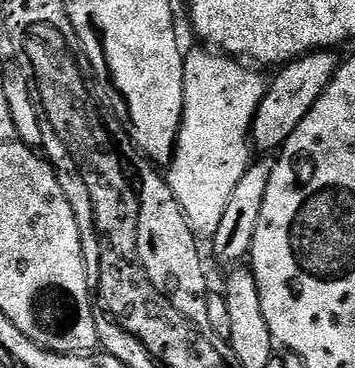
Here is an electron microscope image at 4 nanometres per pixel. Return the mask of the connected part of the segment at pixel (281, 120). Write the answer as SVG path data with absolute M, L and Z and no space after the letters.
M331 50L310 51L301 59L285 63L275 72L276 80L267 84L262 101L252 119L251 142L260 151L279 152L288 138L302 125L302 117L314 109L318 97L327 89L328 82L336 75L338 59Z

